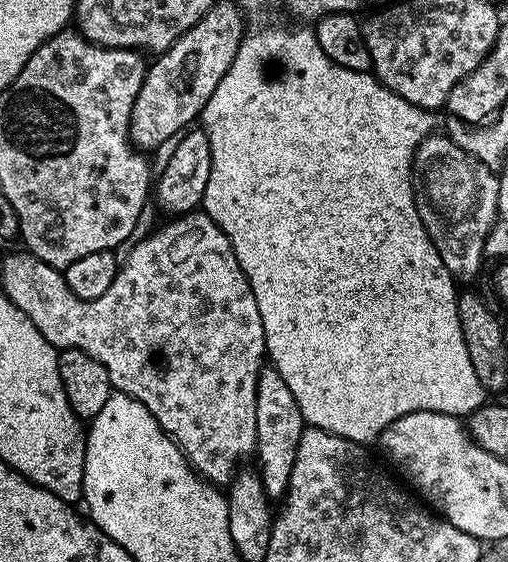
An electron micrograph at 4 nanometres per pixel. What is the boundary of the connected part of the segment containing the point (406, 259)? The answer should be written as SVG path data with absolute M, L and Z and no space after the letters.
M265 26L262 30L250 29L242 38L239 52L235 56L235 60L231 60L231 68L227 68L227 76L223 76L223 80L219 80L219 88L215 88L215 92L211 92L211 100L207 100L199 122L211 144L211 176L207 176L207 192L203 196L200 209L207 216L211 216L211 220L215 220L215 224L219 224L219 228L229 237L231 248L251 284L251 292L255 292L255 304L259 304L259 316L263 320L265 353L268 361L277 369L279 376L283 376L283 380L287 380L287 388L291 388L295 401L299 404L299 412L303 412L309 426L326 430L335 436L343 436L352 442L369 444L372 438L373 441L380 439L382 430L386 430L395 420L399 420L399 416L407 416L411 412L439 412L454 416L468 416L474 414L479 407L486 405L487 391L483 388L483 384L479 384L479 376L475 376L475 368L471 368L471 356L467 356L467 344L463 340L463 328L459 324L458 283L447 270L447 265L443 264L443 259L436 251L431 236L424 228L413 195L413 157L421 141L438 129L439 118L434 111L424 110L403 100L403 96L399 96L381 85L372 73L343 68L339 64L335 64L335 60L331 60L323 52L323 48L319 48L319 40L312 29L292 30L289 26Z

